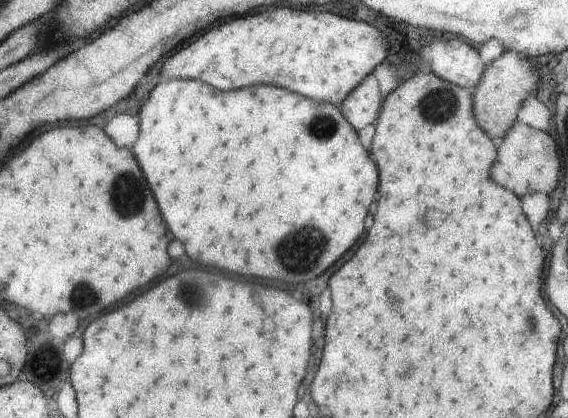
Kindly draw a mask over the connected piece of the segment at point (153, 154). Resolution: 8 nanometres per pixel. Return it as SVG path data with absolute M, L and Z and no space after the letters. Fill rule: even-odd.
M175 79L160 82L148 94L148 102L138 113L140 116L139 138L132 146L146 179L150 181L154 195L162 207L162 215L172 235L184 243L186 253L192 261L198 261L206 267L218 267L232 273L242 273L260 279L276 279L286 283L302 283L322 275L334 261L338 261L364 233L364 219L368 215L368 207L374 201L378 191L378 169L370 160L370 151L360 141L357 130L344 117L341 110L328 102L300 97L288 89L270 87L270 85L252 85L238 91L218 91L210 85L198 80Z

